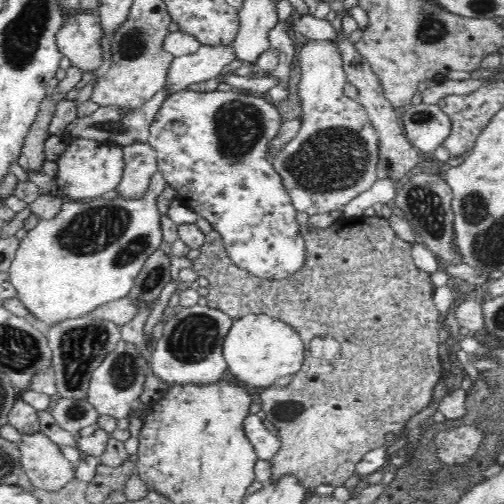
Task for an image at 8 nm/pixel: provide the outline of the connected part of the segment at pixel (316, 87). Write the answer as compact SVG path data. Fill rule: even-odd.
M309 40L298 52L298 59L295 61L301 72L301 80L295 86L298 128L294 138L282 146L270 160L270 167L281 180L291 207L309 215L334 214L336 210L344 210L350 200L370 189L377 179L380 148L378 131L372 125L364 105L344 94L346 80L340 57L335 51L336 43Z

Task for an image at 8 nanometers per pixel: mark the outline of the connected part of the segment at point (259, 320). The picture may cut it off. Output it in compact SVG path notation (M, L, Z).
M248 313L233 320L222 339L220 352L234 382L248 388L277 384L279 379L296 374L304 362L303 344L292 328L260 313Z

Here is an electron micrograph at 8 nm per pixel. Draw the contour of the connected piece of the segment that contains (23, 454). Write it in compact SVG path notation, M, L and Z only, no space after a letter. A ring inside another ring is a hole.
M43 433L22 435L19 451L23 473L35 487L55 494L73 480L74 464Z

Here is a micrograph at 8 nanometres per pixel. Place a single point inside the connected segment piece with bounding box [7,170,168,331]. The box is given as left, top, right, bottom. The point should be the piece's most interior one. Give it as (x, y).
(65, 267)

